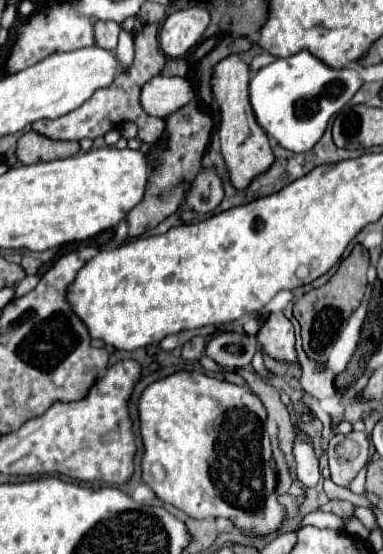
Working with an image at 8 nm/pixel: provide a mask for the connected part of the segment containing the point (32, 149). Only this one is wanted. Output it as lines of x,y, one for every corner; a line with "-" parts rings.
26,132
18,140
16,156
22,164
34,164
34,162
50,162
60,158
70,158
80,152
78,142
62,142
62,140
48,140
36,132

